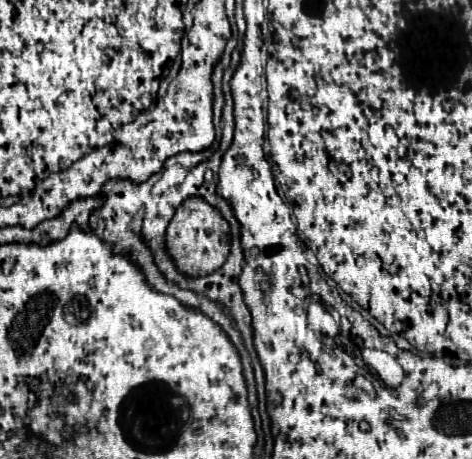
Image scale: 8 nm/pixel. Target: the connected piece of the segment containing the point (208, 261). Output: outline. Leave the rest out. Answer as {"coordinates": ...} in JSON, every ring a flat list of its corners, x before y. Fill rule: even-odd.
{"coordinates":[[189,197,177,207,167,227,167,251,175,259,179,271,183,271,185,275,209,275,211,271,217,271,229,257,231,251,229,223,203,197]]}

